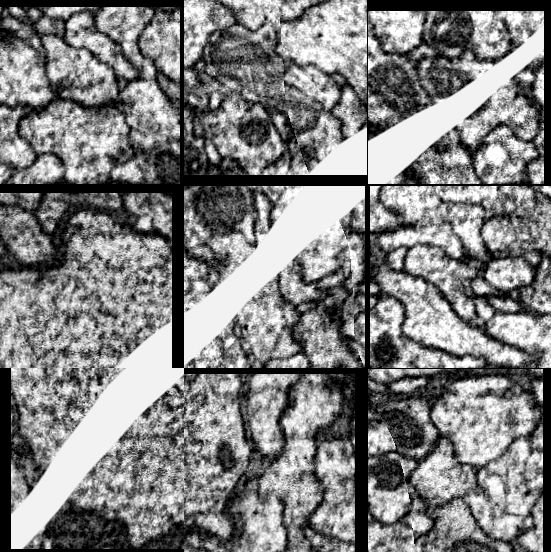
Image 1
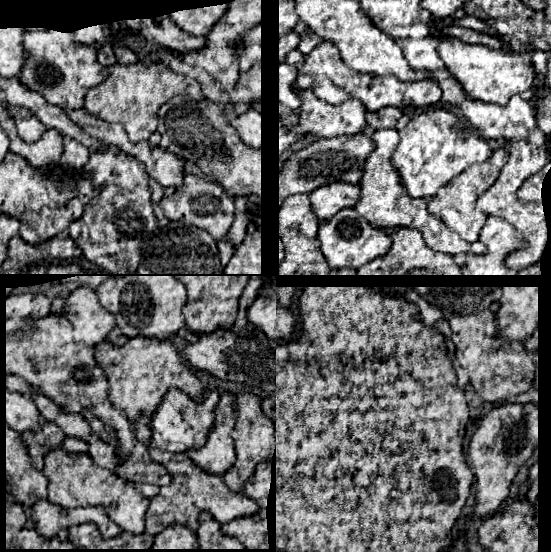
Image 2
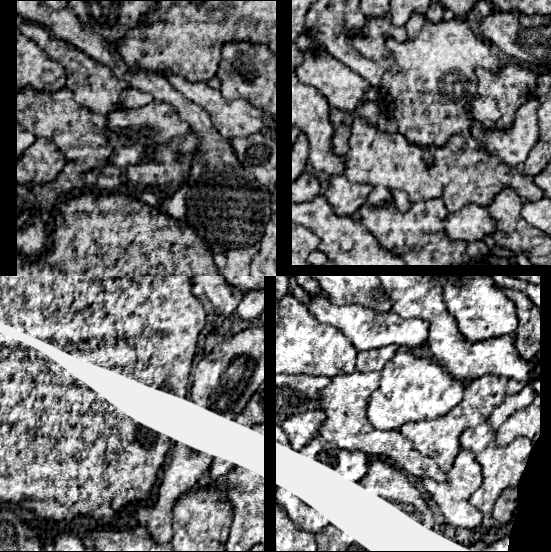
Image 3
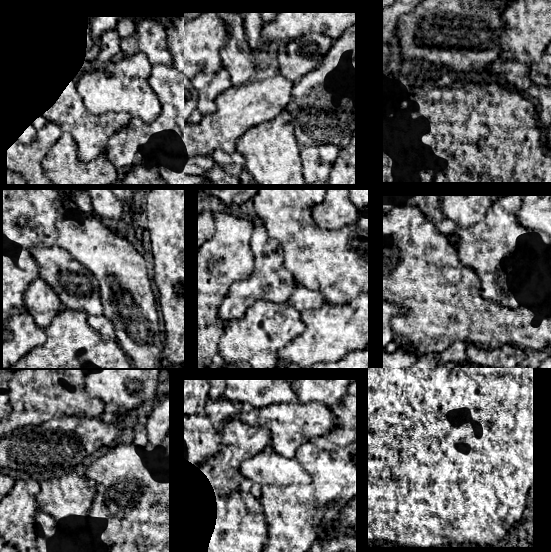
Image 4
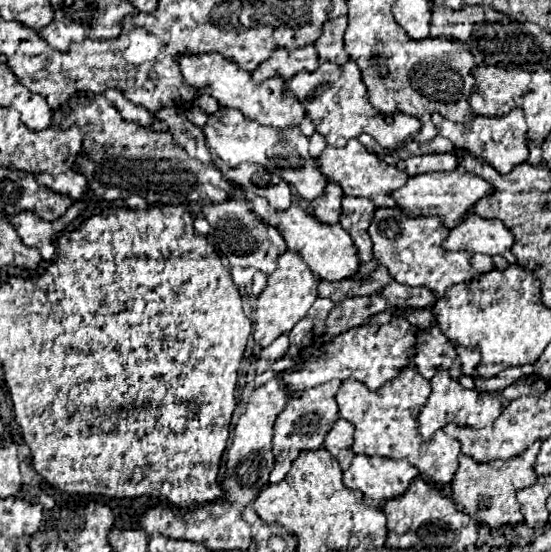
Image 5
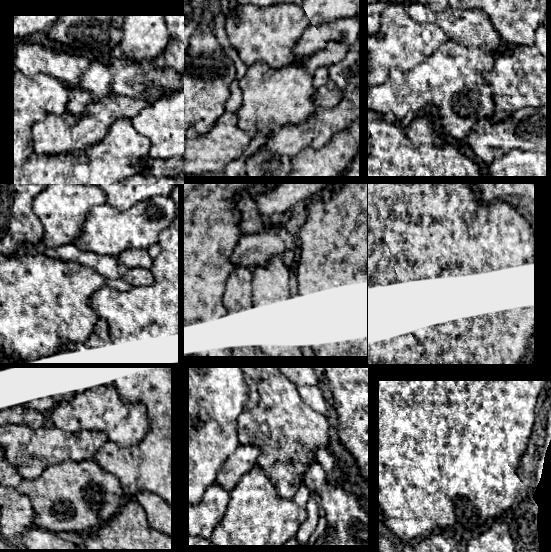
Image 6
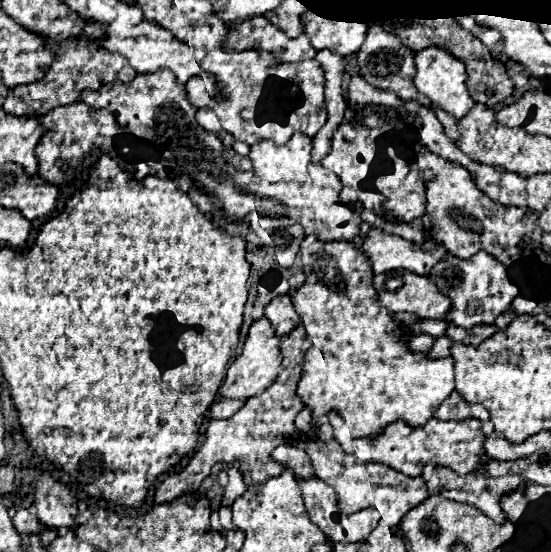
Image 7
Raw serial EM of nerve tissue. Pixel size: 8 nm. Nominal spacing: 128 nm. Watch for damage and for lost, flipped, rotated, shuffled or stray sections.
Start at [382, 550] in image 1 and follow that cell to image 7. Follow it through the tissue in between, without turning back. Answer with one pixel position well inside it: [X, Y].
[278, 534]

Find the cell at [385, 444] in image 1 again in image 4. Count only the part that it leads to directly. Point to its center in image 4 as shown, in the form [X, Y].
[41, 302]

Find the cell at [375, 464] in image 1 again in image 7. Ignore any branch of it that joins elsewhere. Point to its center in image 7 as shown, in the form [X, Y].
[321, 507]

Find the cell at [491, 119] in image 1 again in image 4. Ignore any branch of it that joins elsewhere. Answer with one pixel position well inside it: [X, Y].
[142, 512]

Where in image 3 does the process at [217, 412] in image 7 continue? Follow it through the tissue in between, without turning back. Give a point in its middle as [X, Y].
[249, 308]

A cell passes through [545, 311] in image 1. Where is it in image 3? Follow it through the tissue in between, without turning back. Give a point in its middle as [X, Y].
[545, 252]

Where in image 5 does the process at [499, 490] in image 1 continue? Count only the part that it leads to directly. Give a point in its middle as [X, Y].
[529, 419]

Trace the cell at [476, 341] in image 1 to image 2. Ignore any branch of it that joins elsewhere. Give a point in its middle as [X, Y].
[330, 15]

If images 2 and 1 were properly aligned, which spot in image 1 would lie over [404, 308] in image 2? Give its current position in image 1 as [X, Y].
[160, 239]

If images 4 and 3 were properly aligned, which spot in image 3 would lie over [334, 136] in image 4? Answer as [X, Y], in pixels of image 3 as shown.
[223, 233]

